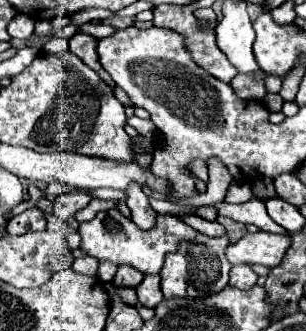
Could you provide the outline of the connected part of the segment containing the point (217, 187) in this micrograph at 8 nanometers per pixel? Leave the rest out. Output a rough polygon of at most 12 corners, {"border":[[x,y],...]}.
{"border":[[219,159],[208,163],[205,193],[170,201],[181,205],[213,205],[224,201],[233,178]]}

